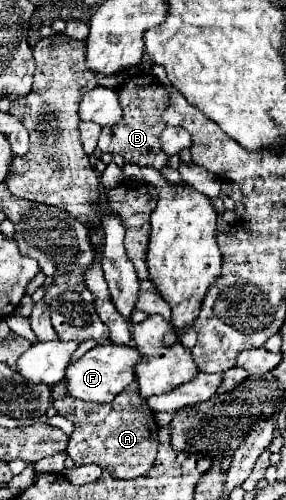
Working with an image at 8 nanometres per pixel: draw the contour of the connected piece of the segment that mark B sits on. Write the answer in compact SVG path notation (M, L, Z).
M140 72L136 76L130 76L126 84L118 86L118 96L124 108L124 120L120 120L116 126L102 128L98 148L102 152L120 154L126 162L132 162L138 166L152 166L156 170L168 166L168 156L160 146L160 132L166 128L162 120L162 112L170 104L168 90L160 82L156 82L154 76Z

